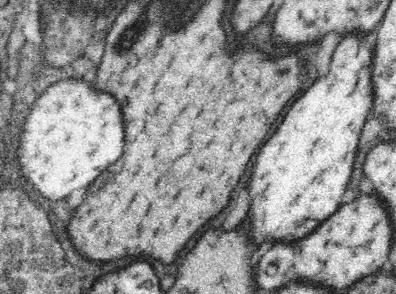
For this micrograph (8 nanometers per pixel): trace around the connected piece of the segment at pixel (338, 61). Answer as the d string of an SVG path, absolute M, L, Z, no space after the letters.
M350 30L334 48L328 72L318 78L286 112L278 130L260 148L250 180L254 244L306 236L346 200L358 154L360 132L376 102L376 34Z

